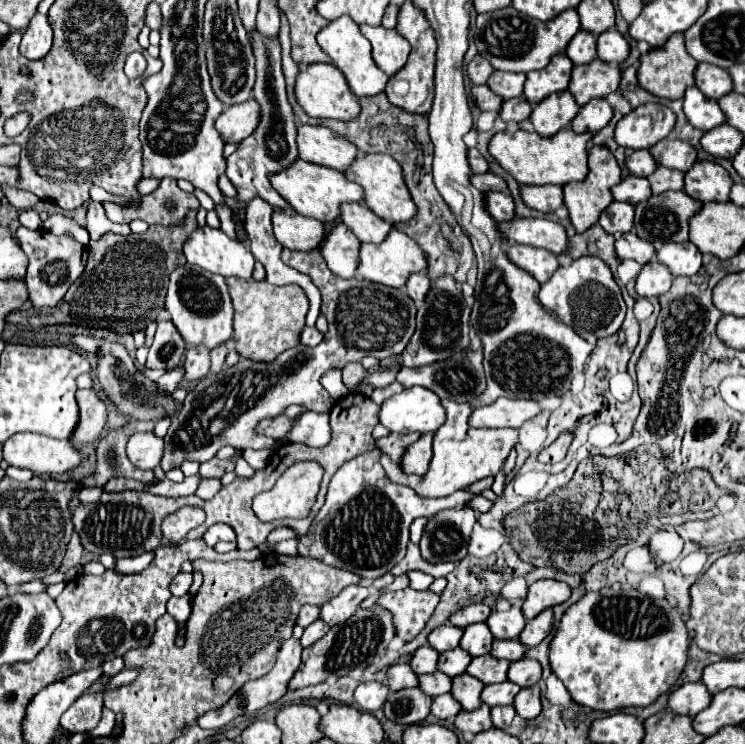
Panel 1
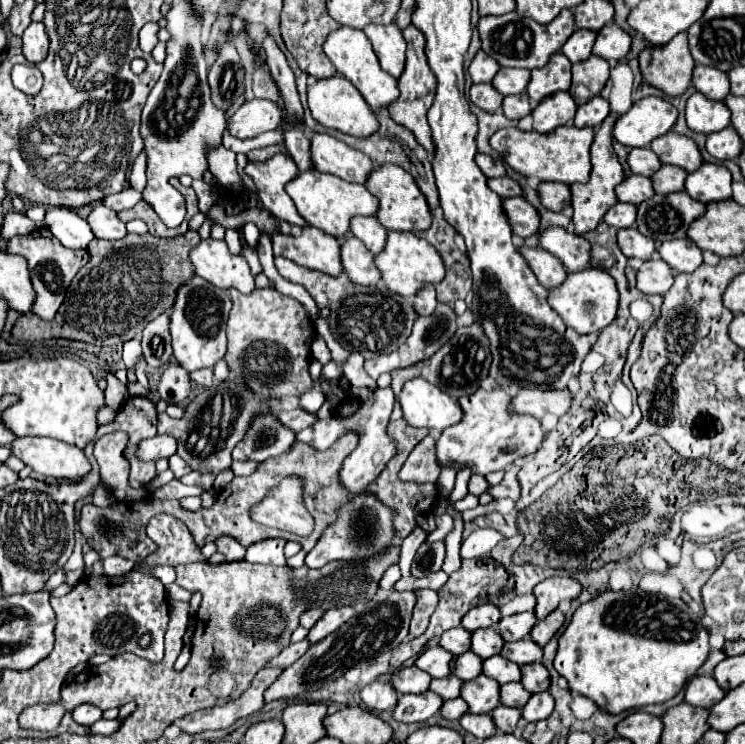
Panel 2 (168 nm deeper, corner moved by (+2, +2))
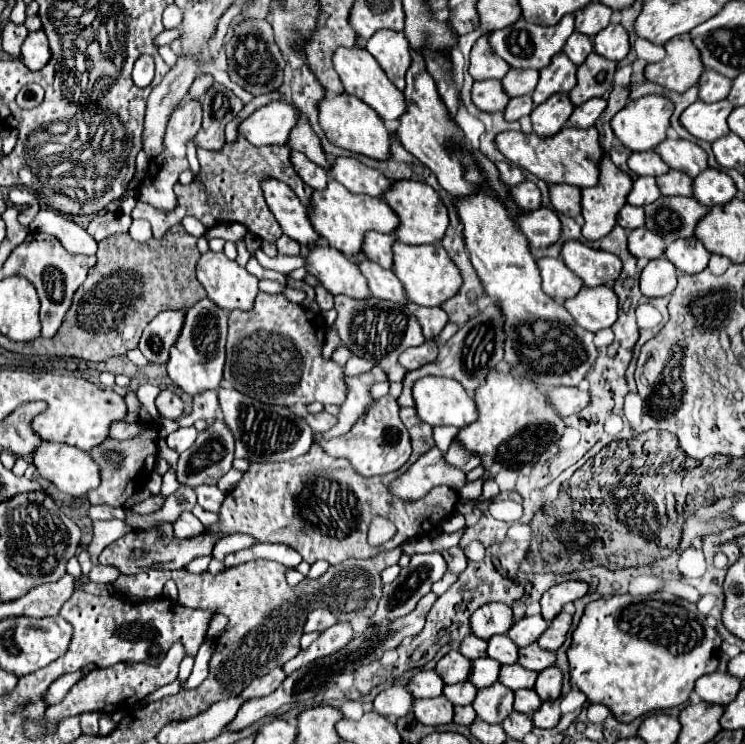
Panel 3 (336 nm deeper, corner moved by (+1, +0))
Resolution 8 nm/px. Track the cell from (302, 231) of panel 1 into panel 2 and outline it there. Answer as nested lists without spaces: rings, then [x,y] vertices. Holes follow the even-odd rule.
[[[304,226],[298,238],[286,234],[274,234],[272,238],[274,256],[292,260],[298,266],[324,272],[328,276],[340,276],[344,272],[340,260],[340,244],[326,232]]]

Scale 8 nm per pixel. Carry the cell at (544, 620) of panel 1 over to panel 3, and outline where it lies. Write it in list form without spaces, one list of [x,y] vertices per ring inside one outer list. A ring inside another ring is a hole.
[[[561,612],[551,624],[549,628],[545,630],[543,636],[539,636],[537,644],[549,652],[555,652],[563,642],[565,642],[565,634],[569,632],[571,628],[571,614],[567,612]]]

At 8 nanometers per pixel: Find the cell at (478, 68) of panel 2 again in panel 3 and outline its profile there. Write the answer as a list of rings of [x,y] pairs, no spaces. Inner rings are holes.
[[[481,36],[473,50],[471,50],[471,64],[469,64],[469,74],[475,80],[501,80],[507,74],[509,66],[499,58],[491,46],[487,36]]]

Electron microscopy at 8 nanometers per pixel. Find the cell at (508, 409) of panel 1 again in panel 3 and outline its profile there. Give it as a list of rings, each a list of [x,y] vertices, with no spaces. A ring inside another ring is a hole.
[[[559,386],[559,388],[551,388],[545,396],[547,396],[547,404],[563,418],[581,412],[589,404],[589,394],[577,388]]]

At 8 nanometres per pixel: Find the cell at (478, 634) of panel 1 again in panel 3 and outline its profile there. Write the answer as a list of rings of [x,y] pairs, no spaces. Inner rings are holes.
[[[505,634],[491,636],[487,642],[487,656],[491,656],[493,660],[497,660],[501,664],[515,664],[517,662],[517,650],[519,648]]]

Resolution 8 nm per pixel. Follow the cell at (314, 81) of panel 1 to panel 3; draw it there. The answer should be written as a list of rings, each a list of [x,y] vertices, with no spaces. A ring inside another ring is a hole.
[[[347,92],[337,94],[337,96],[325,96],[319,102],[319,124],[329,138],[329,142],[355,152],[355,154],[365,154],[375,160],[383,160],[389,154],[389,132],[383,126],[383,120],[357,96],[351,96]]]

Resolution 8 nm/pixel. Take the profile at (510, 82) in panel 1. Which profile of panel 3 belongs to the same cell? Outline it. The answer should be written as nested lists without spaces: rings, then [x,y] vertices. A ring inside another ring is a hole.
[[[511,68],[503,76],[501,86],[503,86],[505,94],[511,98],[525,96],[525,94],[533,92],[533,88],[537,86],[537,78],[539,78],[537,70],[515,70],[515,68]]]

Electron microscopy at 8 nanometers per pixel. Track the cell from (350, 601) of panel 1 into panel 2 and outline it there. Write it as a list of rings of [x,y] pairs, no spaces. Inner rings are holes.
[[[334,608],[328,610],[318,622],[316,626],[310,630],[308,634],[308,642],[316,644],[318,640],[324,640],[330,632],[336,632],[346,620],[350,620],[354,616],[354,608]]]

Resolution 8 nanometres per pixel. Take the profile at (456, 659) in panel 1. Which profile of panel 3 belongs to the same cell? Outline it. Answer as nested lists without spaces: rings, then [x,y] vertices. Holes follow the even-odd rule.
[[[477,658],[471,662],[471,674],[469,674],[469,682],[477,688],[485,688],[491,686],[497,676],[499,676],[499,662],[495,662],[493,658]]]

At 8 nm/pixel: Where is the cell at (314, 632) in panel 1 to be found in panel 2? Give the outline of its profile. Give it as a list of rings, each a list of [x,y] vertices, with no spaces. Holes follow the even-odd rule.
[[[302,640],[302,642],[296,642],[296,644],[290,644],[288,648],[284,648],[280,654],[278,654],[278,658],[274,658],[274,660],[270,660],[268,662],[268,666],[270,668],[288,668],[290,664],[294,664],[306,650],[310,648],[310,644],[308,644],[308,640]]]

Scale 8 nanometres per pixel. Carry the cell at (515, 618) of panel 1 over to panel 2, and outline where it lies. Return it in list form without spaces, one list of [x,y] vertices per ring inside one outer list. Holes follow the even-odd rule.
[[[522,612],[522,614],[514,614],[514,616],[506,616],[498,622],[496,630],[502,634],[502,638],[506,642],[518,642],[522,640],[526,634],[530,634],[530,630],[534,628],[534,624],[538,622],[534,612]]]

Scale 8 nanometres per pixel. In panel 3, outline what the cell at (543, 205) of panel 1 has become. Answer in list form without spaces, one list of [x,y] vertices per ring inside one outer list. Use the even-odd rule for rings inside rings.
[[[569,184],[549,186],[549,198],[559,214],[577,218],[581,214],[581,190]]]

